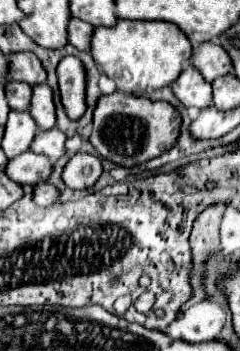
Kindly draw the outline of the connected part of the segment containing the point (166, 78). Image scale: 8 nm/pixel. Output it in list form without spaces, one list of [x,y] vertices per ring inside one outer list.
[[[118,21],[114,27],[96,27],[92,55],[104,67],[104,73],[114,79],[118,91],[140,93],[172,85],[188,63],[188,57],[192,57],[192,43],[168,21]]]

